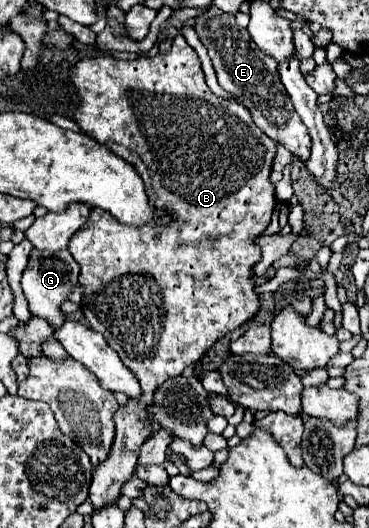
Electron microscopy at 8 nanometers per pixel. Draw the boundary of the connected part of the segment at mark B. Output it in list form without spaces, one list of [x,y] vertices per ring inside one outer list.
[[[182,34],[174,38],[168,54],[158,54],[156,58],[80,60],[72,70],[72,80],[82,98],[78,112],[74,112],[74,120],[98,142],[116,140],[128,146],[136,144],[134,152],[140,154],[152,172],[152,184],[146,190],[150,202],[168,210],[174,218],[168,228],[156,228],[154,224],[136,228],[118,224],[110,212],[94,208],[86,226],[72,236],[68,246],[70,254],[80,264],[80,284],[86,288],[82,298],[86,320],[96,332],[104,334],[106,342],[118,352],[122,362],[138,376],[144,390],[140,402],[130,400],[126,412],[116,412],[112,452],[104,464],[94,468],[90,502],[94,504],[94,510],[98,510],[116,504],[124,482],[134,474],[140,446],[152,430],[144,406],[152,402],[154,388],[164,380],[182,374],[186,366],[198,362],[218,338],[240,328],[260,308],[258,294],[252,290],[252,264],[260,258],[260,248],[254,244],[254,238],[258,238],[270,224],[276,206],[274,186],[270,182],[276,144],[254,124],[250,112],[242,104],[210,92],[200,58]]]

